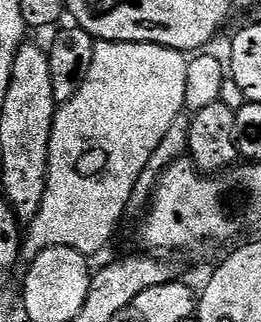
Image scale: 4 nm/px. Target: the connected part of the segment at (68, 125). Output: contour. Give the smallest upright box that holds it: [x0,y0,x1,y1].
[25,41,225,258]

